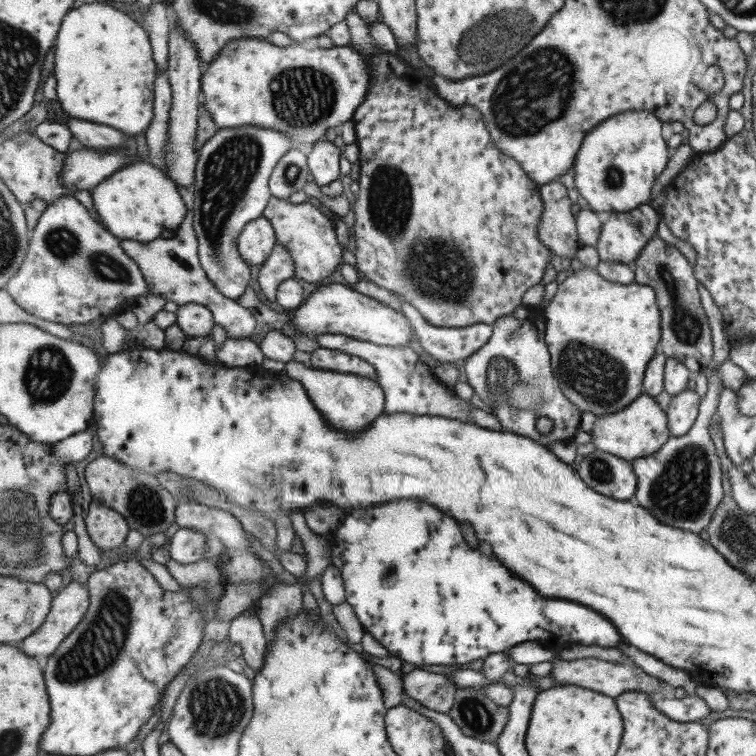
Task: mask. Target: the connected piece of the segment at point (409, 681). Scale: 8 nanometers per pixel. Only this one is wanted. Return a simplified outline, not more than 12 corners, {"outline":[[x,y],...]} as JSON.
{"outline":[[418,669],[403,687],[423,706],[449,714],[459,686]]}

